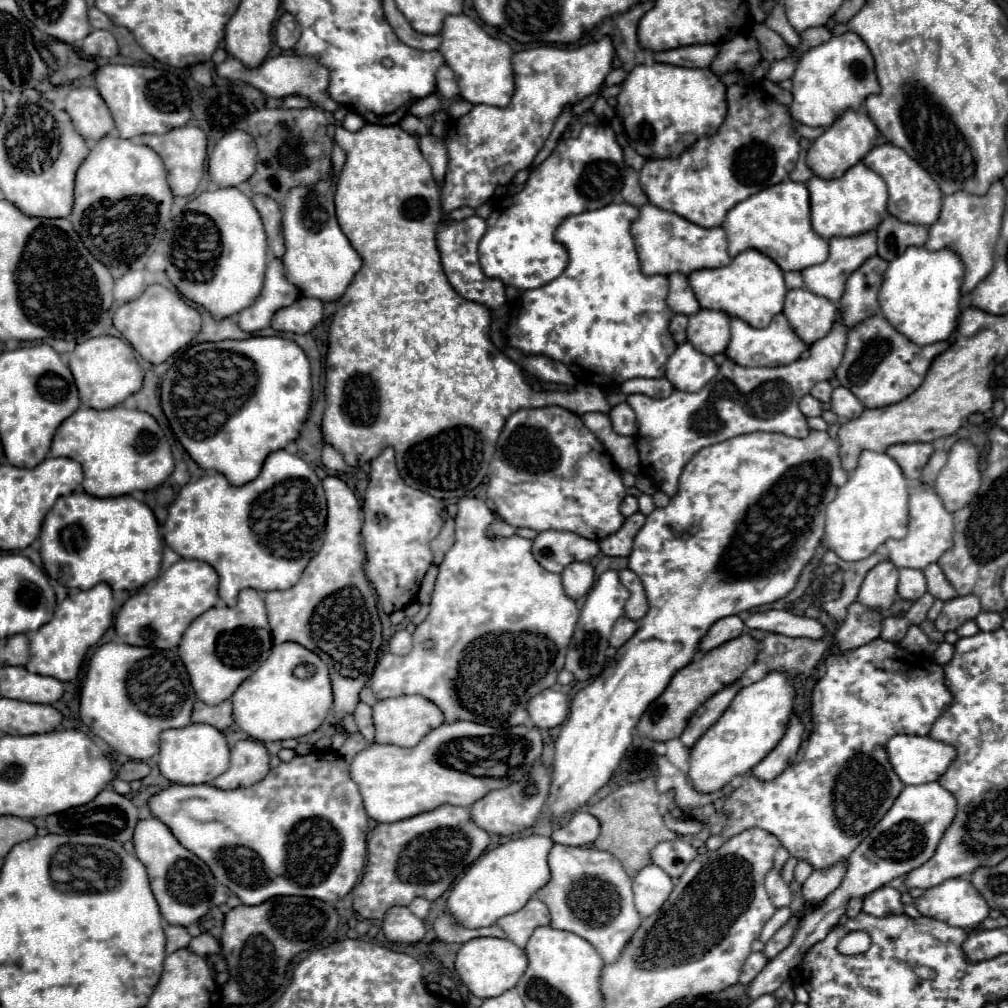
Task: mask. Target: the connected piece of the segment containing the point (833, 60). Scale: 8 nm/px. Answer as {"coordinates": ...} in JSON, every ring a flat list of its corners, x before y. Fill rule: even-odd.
{"coordinates":[[844,32,832,36,828,42,808,50,792,76,792,104,790,114,794,120,806,126,828,128,844,110,858,110,868,94,878,94,880,86,876,82,874,58,862,38,854,32]]}

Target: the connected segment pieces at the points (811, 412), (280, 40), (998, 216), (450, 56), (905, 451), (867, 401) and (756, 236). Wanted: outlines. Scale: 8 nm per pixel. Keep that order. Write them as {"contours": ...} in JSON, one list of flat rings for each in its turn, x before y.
{"contours":[[[806,394,802,400,800,400,800,410,804,416,820,416,822,414,822,402,816,400,814,396]],[[282,14,276,24,276,44,282,50,292,50,300,38,300,26,292,14]],[[994,182,984,196,976,196,964,190,958,190,950,196,944,196,940,220,930,226,930,238,926,242,928,250,940,250,944,246,956,246,960,250,960,258,964,258,966,278,962,292,970,292,980,280,988,276,994,262,994,246,1002,226,1002,212,1004,212,1006,188,1002,182]],[[466,14,448,16,444,20,440,54,446,64,454,70,460,96,472,104,490,104,506,108,514,94,514,70,512,70,512,48,504,40,488,36,472,18]],[[920,442,918,444,894,444,886,450,886,454,898,462,904,476,910,480,920,478,922,468,926,466,932,452,934,452,932,444,920,444]],[[876,314,862,320,848,332,848,344,840,368,836,370,838,382,848,388,866,408,890,406,904,400,924,380,932,360,950,346,948,340,918,346,902,336,884,316]],[[784,180,776,186,768,186,758,194,752,194,744,202,738,202,724,220,728,236,728,254,736,256,740,250,756,248,768,254,784,272,804,270,816,262,828,258,828,242,818,236,810,226,810,202,808,188,802,182]]]}

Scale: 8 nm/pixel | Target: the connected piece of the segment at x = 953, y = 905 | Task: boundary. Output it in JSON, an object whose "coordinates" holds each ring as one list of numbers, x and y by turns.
{"coordinates":[[952,878,952,880,944,880,942,884,924,890,924,894,920,898,914,900,914,906,918,908,918,912,922,916,946,922,948,926,956,926,956,928,978,928,982,924,982,920,988,916,990,906,986,904,984,896,972,886,972,882,968,878]]}

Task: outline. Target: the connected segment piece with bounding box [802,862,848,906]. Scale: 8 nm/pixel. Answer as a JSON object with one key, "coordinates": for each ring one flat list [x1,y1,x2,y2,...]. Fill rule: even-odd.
{"coordinates":[[838,862,826,870,814,870,802,884,802,894,808,906,820,904,832,890,836,890,846,874,848,862]]}

